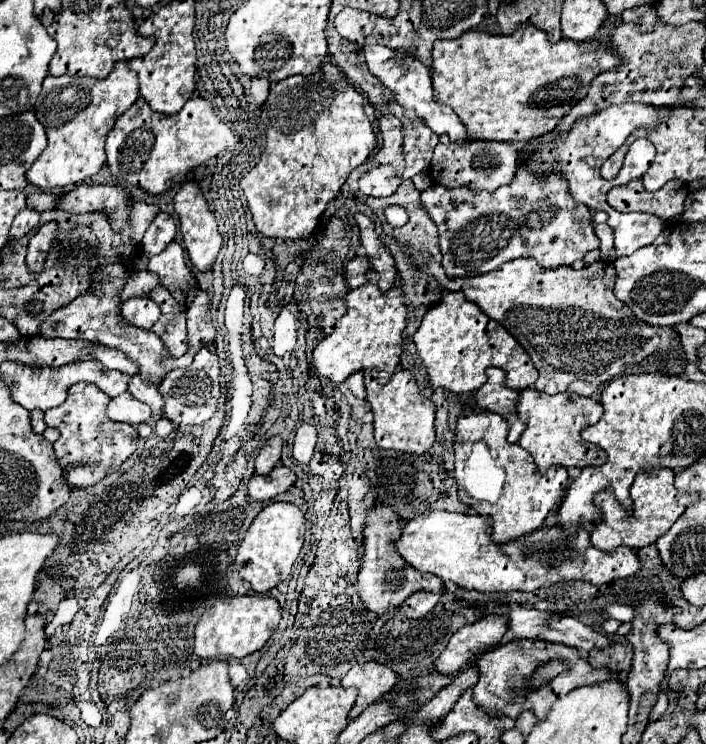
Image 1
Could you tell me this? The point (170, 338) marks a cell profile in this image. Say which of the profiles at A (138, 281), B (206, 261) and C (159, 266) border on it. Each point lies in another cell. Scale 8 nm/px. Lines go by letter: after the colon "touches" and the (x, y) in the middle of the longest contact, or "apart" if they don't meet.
A: touches (152, 289)
B: apart
C: touches (172, 295)

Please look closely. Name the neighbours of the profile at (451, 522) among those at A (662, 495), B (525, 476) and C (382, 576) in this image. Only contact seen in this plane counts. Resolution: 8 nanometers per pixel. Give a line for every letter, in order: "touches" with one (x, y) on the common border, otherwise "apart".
A: touches (607, 550)
B: touches (492, 527)
C: touches (409, 563)

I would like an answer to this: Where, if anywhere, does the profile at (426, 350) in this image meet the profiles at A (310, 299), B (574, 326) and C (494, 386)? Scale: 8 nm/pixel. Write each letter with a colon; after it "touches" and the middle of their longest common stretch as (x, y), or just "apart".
A: apart
B: touches (503, 327)
C: touches (504, 379)

